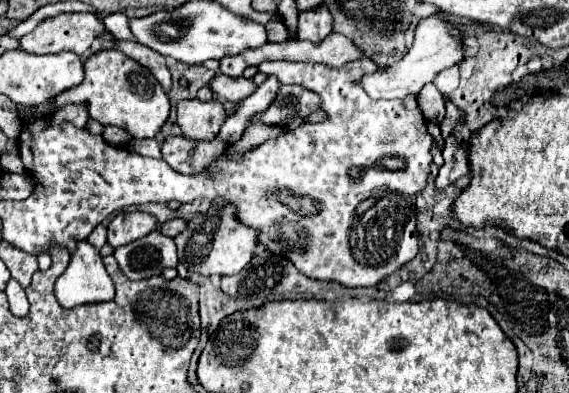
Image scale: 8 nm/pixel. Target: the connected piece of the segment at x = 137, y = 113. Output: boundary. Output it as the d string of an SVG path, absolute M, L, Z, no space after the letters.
M101 50L91 54L85 60L85 78L79 86L55 96L57 106L87 102L89 116L101 124L113 124L125 128L131 136L149 136L153 138L165 124L171 104L157 82L157 78L133 58L119 54L119 50Z

